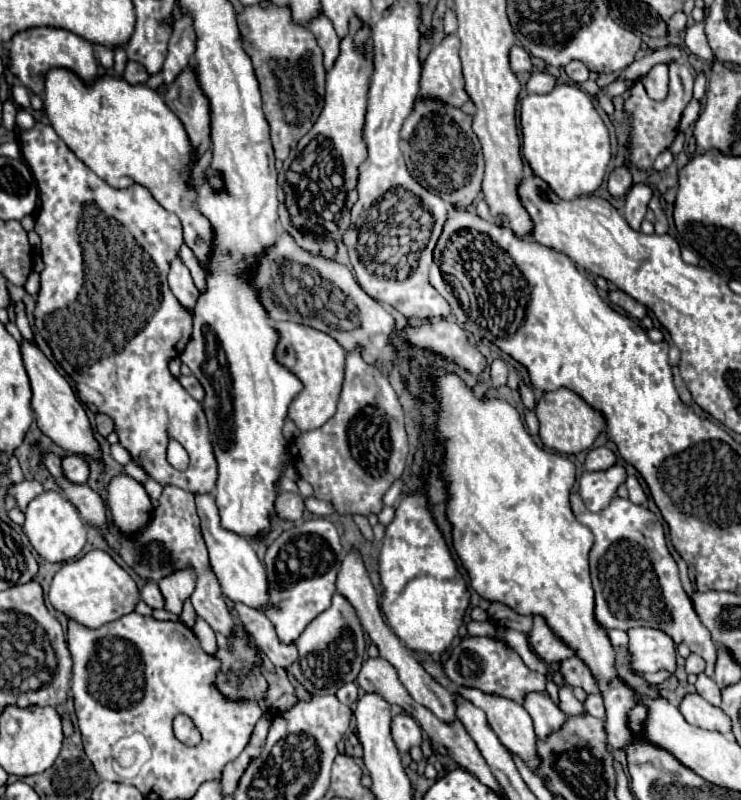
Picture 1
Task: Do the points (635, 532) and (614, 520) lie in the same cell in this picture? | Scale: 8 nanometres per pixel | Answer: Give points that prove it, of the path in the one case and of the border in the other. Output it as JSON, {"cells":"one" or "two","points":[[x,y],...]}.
{"cells":"one","points":[[625,529]]}

